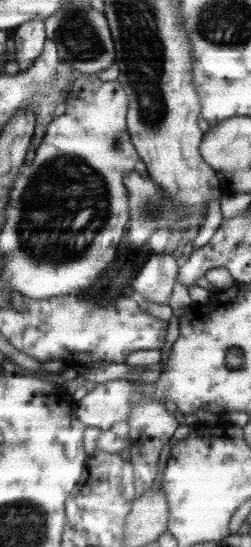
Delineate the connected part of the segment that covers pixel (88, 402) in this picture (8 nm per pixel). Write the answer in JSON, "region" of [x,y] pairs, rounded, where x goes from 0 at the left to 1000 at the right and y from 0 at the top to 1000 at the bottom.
{"region":[[[462,693],[386,704],[311,733],[307,762],[343,779],[438,786],[470,770],[506,770],[518,753],[518,726],[526,724],[526,698],[498,693]]]}

